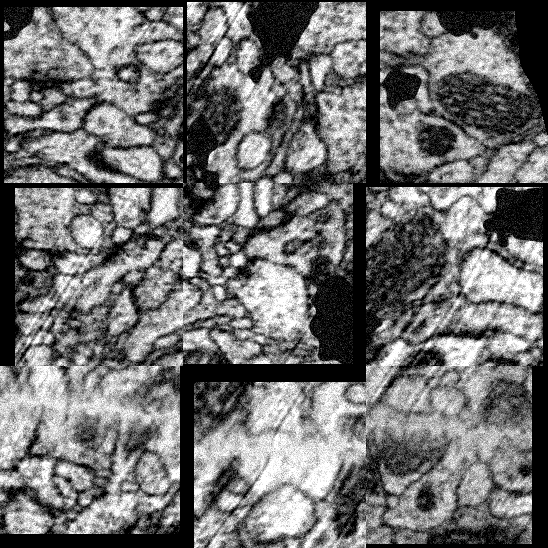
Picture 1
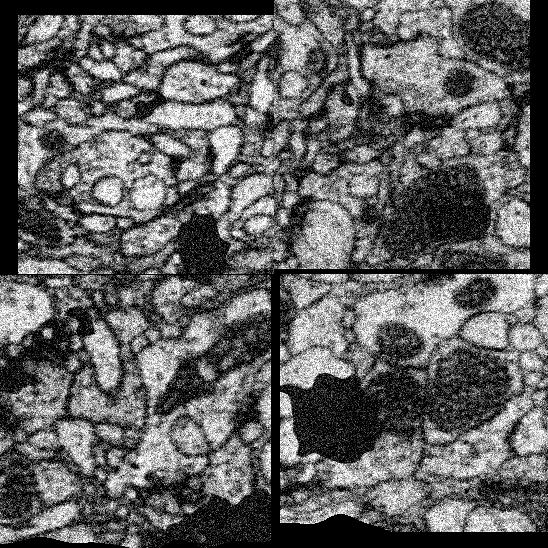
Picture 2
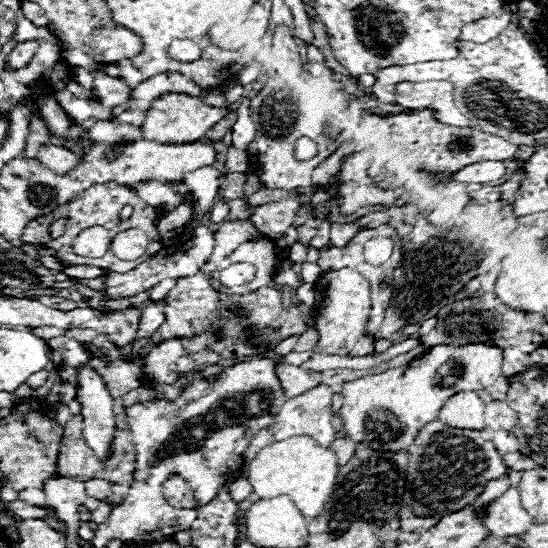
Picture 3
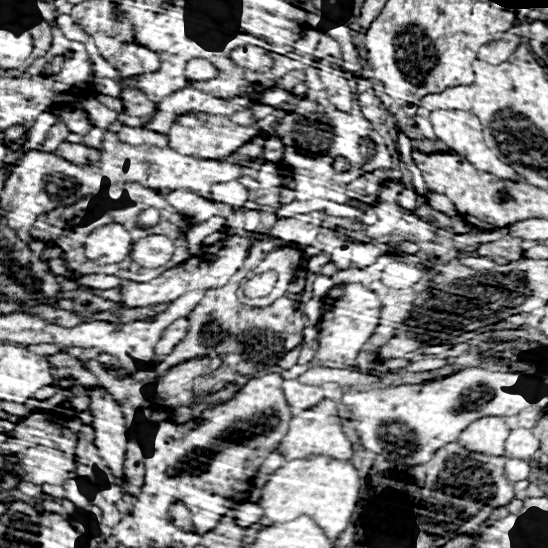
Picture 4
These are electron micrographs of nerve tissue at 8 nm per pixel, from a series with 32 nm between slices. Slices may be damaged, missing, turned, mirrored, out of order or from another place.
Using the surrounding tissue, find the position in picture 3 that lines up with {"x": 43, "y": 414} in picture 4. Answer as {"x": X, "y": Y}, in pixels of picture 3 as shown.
{"x": 32, "y": 404}

